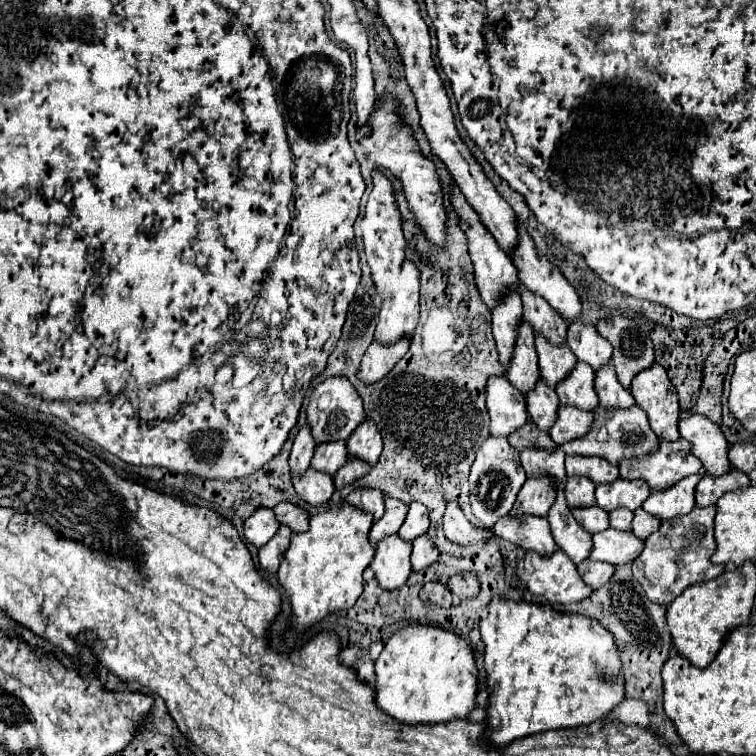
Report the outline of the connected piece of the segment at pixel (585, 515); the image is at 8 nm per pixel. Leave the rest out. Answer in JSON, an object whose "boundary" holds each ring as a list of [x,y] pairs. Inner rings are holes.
{"boundary":[[[571,507],[571,513],[589,533],[599,533],[609,527],[607,513],[601,507]]]}

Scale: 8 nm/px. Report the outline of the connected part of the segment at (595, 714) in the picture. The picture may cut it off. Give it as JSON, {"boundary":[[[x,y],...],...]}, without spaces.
{"boundary":[[[495,597],[487,605],[489,615],[481,619],[481,637],[485,643],[487,685],[491,687],[491,701],[487,707],[485,741],[505,747],[515,739],[549,731],[573,729],[593,721],[605,721],[609,713],[625,699],[623,665],[617,653],[617,643],[597,619],[575,613],[559,613],[547,603],[527,603]]]}

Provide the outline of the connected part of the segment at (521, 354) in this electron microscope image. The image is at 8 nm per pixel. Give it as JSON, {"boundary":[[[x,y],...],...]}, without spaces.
{"boundary":[[[523,321],[519,327],[519,341],[515,341],[515,355],[511,357],[505,375],[521,393],[527,393],[539,379],[533,331],[531,327],[527,327],[527,321]]]}

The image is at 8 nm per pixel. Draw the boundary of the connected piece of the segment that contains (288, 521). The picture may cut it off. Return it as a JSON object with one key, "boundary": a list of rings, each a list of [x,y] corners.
{"boundary":[[[279,503],[279,507],[273,509],[279,523],[289,525],[295,533],[307,531],[309,529],[309,513],[305,509],[301,509],[295,503]]]}

